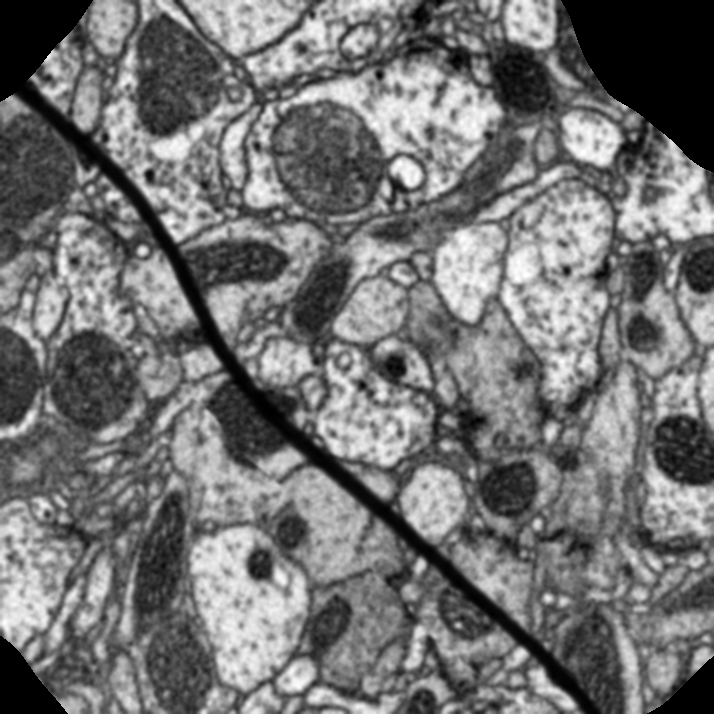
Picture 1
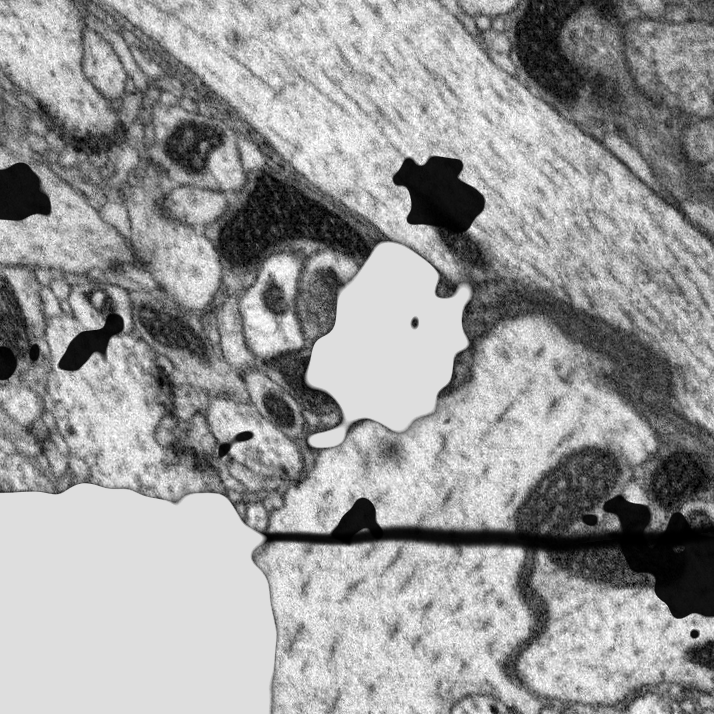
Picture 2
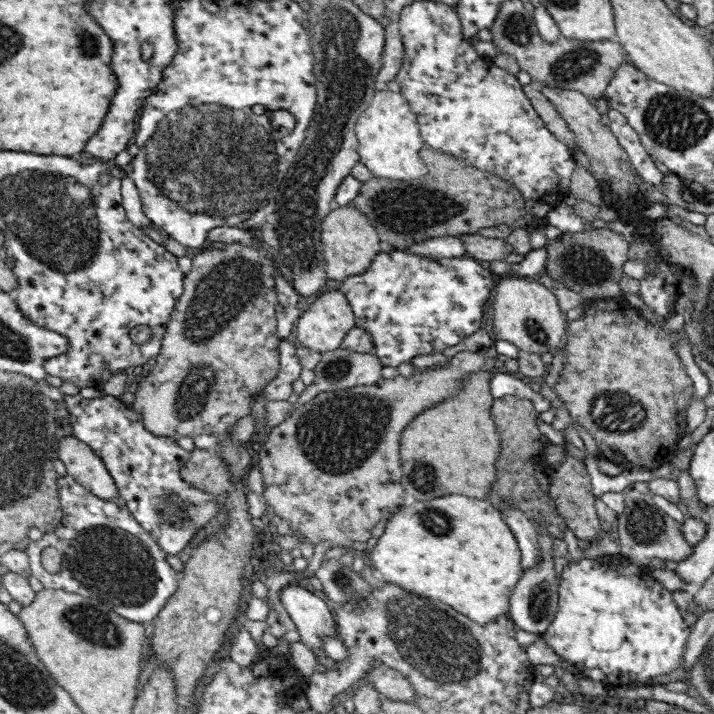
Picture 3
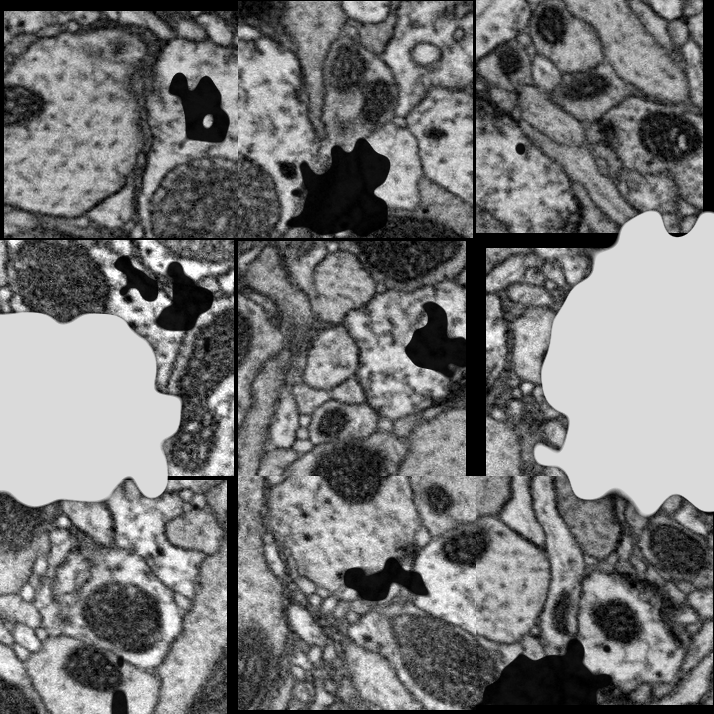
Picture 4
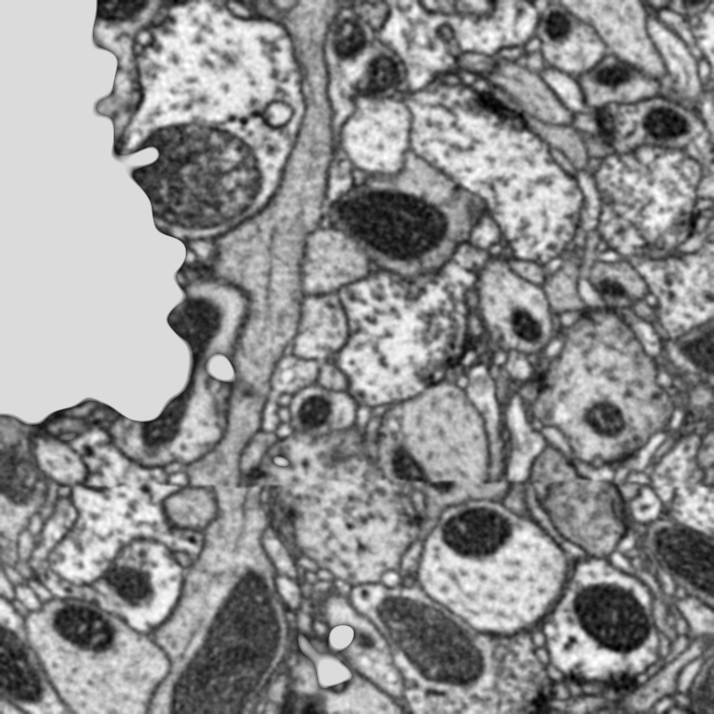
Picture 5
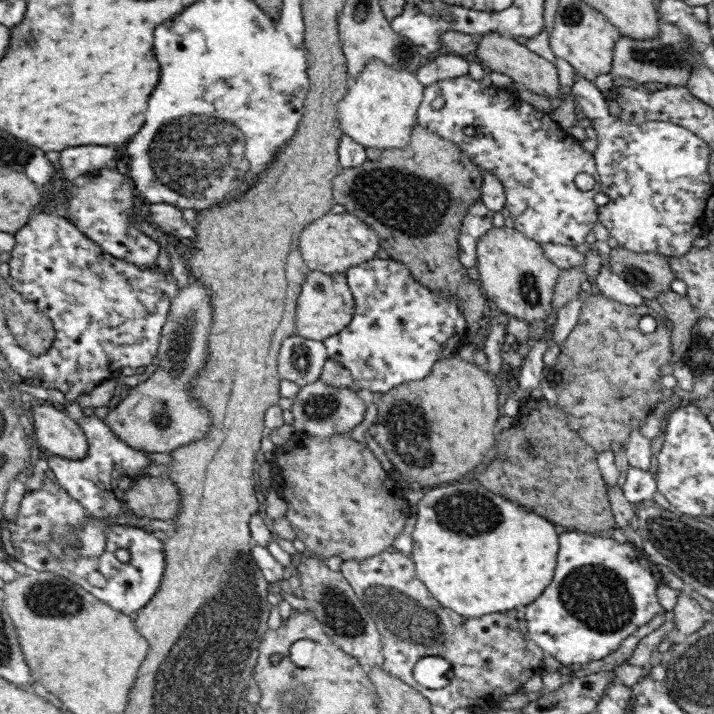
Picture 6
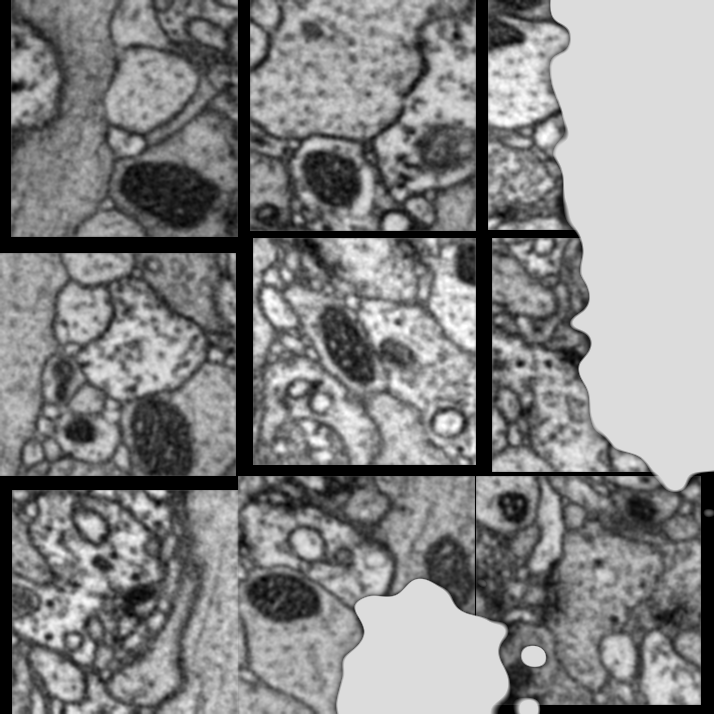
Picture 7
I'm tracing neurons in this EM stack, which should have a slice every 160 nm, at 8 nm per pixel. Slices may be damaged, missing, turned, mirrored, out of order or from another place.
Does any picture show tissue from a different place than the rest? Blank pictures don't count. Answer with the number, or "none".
2

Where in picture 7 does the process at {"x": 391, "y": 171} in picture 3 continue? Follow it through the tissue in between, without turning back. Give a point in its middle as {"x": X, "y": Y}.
{"x": 150, "y": 85}

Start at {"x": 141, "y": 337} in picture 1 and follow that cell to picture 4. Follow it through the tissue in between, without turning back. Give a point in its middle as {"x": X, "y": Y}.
{"x": 195, "y": 530}

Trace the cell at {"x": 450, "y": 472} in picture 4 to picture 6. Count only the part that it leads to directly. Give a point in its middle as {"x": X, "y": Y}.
{"x": 435, "y": 430}

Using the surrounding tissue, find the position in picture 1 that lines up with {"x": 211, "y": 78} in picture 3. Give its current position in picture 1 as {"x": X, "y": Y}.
{"x": 384, "y": 99}

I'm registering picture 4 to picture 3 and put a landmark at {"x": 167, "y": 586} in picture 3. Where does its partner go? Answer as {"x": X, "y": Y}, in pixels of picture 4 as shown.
{"x": 177, "y": 636}

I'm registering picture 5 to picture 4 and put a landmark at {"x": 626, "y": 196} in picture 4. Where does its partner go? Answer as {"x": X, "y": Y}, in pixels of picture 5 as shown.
{"x": 622, "y": 189}

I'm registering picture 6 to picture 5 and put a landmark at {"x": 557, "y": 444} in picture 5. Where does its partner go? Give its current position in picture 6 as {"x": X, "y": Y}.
{"x": 566, "y": 427}

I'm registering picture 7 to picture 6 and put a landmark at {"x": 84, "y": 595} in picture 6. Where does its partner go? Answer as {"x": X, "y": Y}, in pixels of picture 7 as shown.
{"x": 320, "y": 595}

